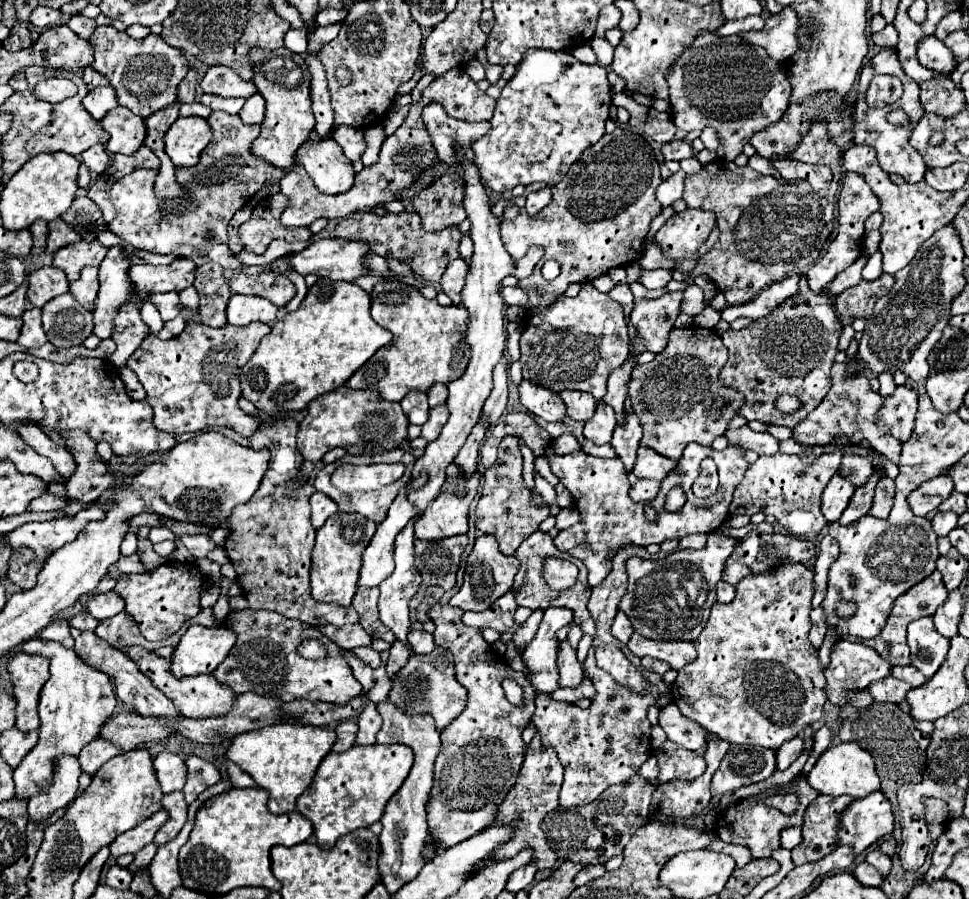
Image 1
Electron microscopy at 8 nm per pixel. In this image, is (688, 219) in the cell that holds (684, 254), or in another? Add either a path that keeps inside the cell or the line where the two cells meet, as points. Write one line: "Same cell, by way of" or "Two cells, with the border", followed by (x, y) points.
Same cell, by way of (684, 237)

